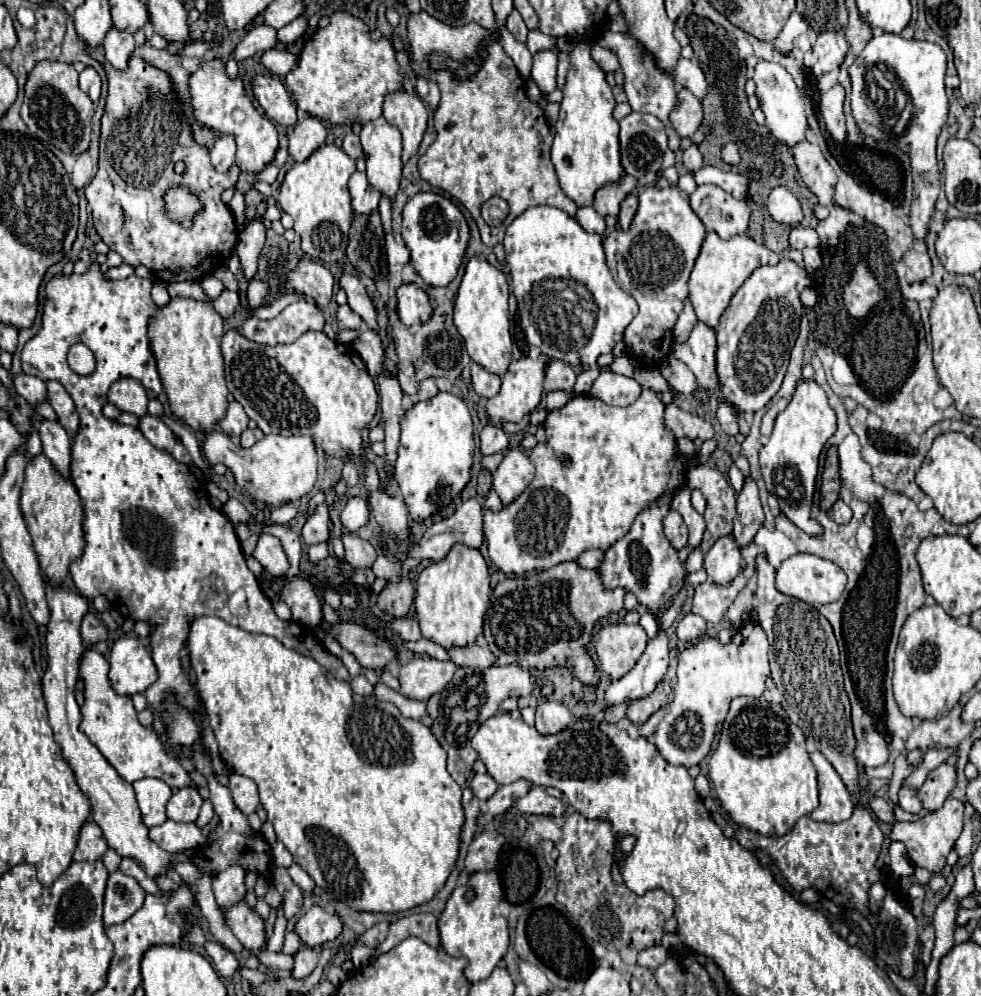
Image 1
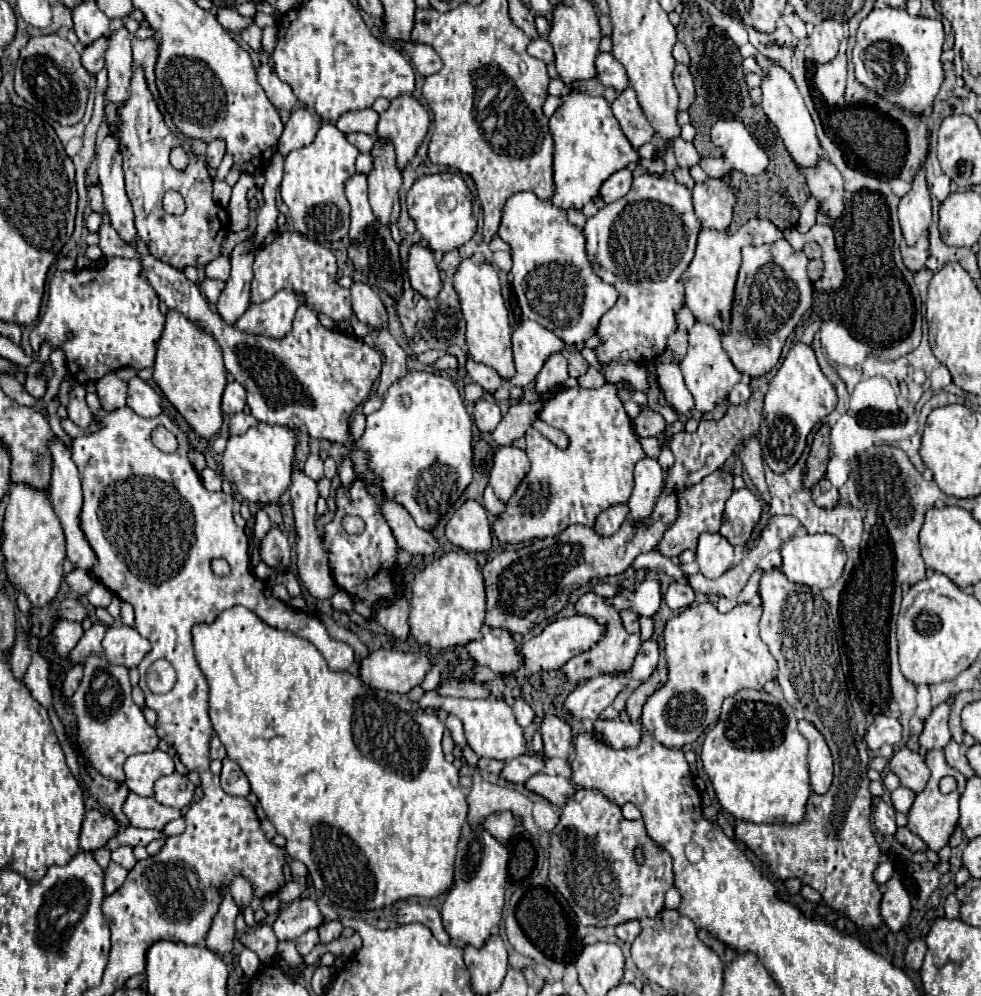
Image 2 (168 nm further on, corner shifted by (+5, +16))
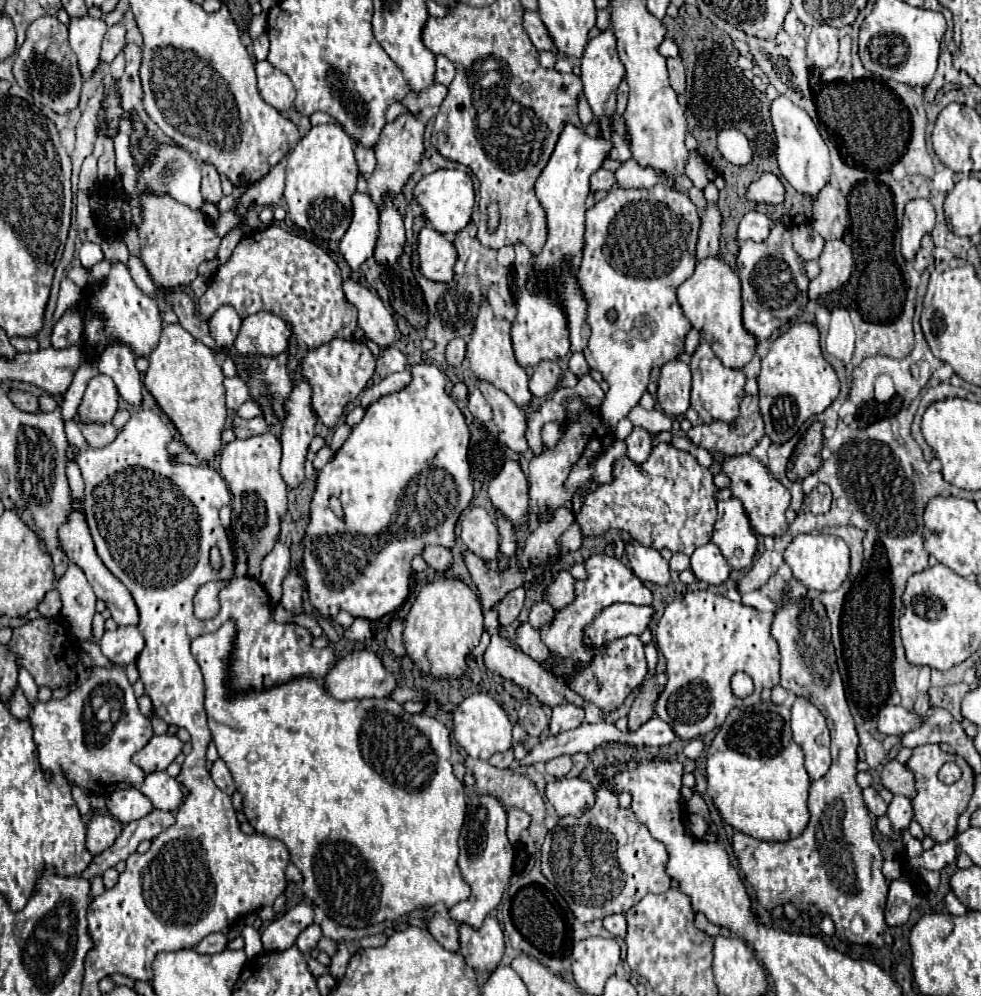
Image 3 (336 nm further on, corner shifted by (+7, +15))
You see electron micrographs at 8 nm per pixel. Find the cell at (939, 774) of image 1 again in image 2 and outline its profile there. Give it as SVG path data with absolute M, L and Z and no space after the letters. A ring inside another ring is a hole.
M901 748L889 760L889 770L899 776L901 786L911 788L913 792L921 792L929 780L929 768L921 754L911 752L909 748Z

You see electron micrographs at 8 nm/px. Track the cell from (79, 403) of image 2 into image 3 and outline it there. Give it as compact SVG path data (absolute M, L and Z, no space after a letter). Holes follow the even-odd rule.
M75 415L73 421L79 425L85 441L91 447L105 447L113 441L113 437L117 437L117 429L111 423L85 423L79 415Z

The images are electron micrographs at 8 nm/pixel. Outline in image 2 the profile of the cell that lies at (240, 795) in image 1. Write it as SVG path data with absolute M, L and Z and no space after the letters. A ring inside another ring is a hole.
M229 758L223 760L221 770L221 788L231 796L247 796L249 794L249 780L243 770Z

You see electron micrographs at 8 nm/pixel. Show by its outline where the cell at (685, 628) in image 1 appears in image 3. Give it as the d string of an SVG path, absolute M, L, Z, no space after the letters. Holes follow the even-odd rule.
M631 541L627 543L627 557L629 557L629 565L633 567L633 573L641 581L659 587L667 587L671 583L669 563L659 555L659 551L645 549L643 545L637 545L637 541Z

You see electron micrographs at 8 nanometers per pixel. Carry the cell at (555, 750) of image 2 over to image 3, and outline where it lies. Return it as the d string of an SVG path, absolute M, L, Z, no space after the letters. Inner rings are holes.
M563 755L563 757L555 757L553 761L549 761L545 767L547 767L547 773L553 775L553 777L565 777L571 769L571 757L569 755Z

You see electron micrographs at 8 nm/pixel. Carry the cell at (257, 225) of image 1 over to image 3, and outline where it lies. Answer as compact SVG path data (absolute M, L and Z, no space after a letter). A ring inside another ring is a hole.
M221 305L209 319L211 335L217 341L217 345L221 345L223 349L231 349L239 333L239 327L241 327L241 317L231 305Z

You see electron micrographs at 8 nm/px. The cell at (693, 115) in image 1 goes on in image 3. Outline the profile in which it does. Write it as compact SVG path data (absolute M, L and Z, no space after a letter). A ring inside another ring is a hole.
M667 59L667 69L669 69L669 81L671 87L677 95L685 93L685 67L681 63L681 59Z

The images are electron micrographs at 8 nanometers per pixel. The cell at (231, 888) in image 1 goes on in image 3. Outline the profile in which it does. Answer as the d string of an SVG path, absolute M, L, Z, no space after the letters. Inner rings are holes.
M211 933L195 949L197 949L197 953L209 953L211 955L211 953L225 951L227 949L227 943L229 943L229 939L227 939L225 933Z

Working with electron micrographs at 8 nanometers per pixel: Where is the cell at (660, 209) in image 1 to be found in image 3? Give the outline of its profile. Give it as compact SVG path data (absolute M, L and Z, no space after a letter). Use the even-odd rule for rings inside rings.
M665 183L651 189L611 189L603 201L595 203L595 207L587 211L583 261L579 265L577 279L589 301L587 321L591 325L591 337L587 345L589 353L585 355L589 365L609 383L609 391L601 405L601 417L609 429L615 429L617 421L627 417L627 413L639 403L643 391L647 389L651 369L673 361L683 351L685 335L691 325L677 303L675 291L693 275L699 225L699 211L689 195ZM609 309L615 309L619 315L615 323L607 321Z

